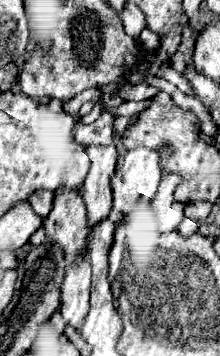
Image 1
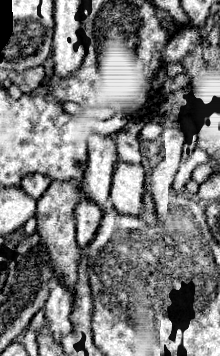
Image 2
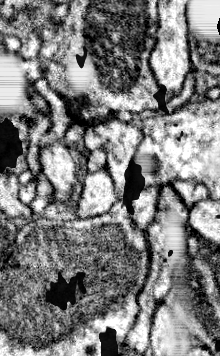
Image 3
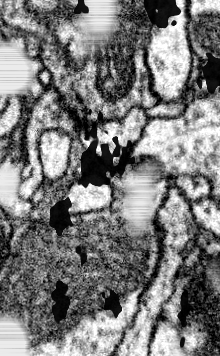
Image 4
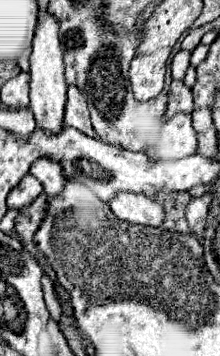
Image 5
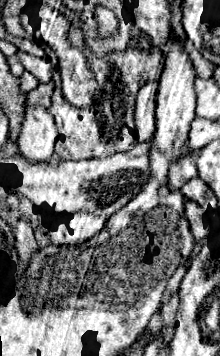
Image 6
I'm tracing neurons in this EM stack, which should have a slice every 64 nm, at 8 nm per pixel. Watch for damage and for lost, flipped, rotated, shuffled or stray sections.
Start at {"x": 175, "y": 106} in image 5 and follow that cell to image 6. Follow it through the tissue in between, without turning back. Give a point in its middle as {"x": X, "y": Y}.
{"x": 39, "y": 95}

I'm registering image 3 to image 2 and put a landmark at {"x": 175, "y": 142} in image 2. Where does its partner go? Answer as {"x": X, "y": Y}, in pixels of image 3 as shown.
{"x": 54, "y": 169}

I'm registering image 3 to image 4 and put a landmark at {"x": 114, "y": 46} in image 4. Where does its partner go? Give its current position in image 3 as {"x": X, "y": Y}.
{"x": 110, "y": 46}

